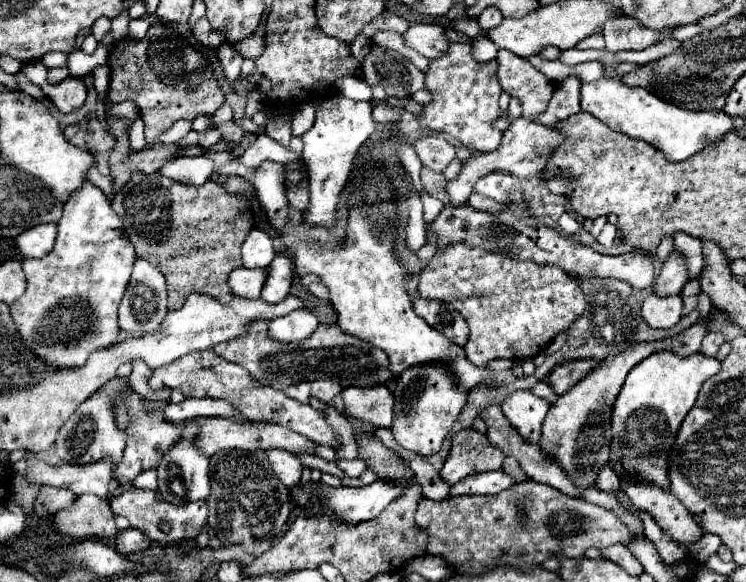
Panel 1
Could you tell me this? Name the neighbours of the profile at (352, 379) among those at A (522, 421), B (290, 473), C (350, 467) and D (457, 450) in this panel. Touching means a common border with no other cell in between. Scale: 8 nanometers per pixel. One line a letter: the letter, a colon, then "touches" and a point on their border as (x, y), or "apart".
A: apart
B: apart
C: apart
D: apart

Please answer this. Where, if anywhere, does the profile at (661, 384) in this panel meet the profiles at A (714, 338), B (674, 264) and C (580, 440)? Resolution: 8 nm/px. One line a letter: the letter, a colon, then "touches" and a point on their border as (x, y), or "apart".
A: touches (707, 354)
B: apart
C: touches (624, 381)

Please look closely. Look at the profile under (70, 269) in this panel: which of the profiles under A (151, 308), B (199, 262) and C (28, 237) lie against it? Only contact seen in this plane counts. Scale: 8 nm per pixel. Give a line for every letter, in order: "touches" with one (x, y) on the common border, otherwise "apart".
A: touches (122, 295)
B: touches (122, 228)
C: touches (46, 253)

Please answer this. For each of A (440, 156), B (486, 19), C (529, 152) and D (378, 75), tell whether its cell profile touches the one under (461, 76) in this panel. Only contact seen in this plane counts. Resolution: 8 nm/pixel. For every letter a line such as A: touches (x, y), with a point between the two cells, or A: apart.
A: touches (442, 134)
B: apart
C: touches (492, 151)
D: touches (424, 80)

